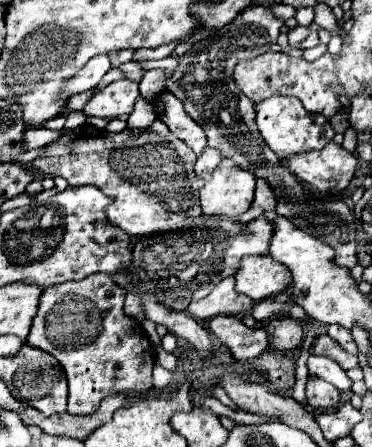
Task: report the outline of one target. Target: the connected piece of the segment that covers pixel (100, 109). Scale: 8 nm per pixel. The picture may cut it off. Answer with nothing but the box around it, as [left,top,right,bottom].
[82,78,138,118]

